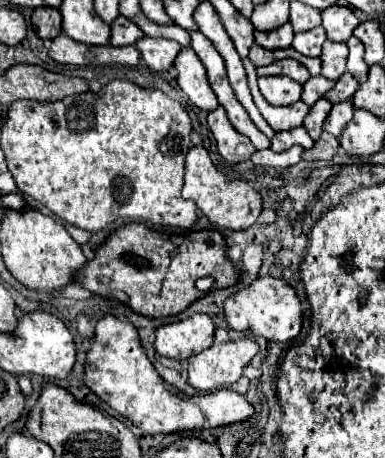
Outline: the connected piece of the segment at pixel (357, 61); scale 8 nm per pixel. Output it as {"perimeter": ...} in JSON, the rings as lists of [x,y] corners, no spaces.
{"perimeter":[[[350,36],[350,40],[346,44],[350,48],[346,70],[362,84],[362,82],[366,82],[366,74],[368,74],[368,64],[364,62],[364,46],[358,42],[356,36]]]}

